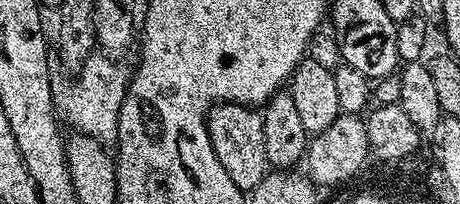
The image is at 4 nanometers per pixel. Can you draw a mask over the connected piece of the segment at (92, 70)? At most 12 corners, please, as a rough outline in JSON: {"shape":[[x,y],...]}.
{"shape":[[88,57],[55,107],[76,134],[111,147],[129,73]]}

